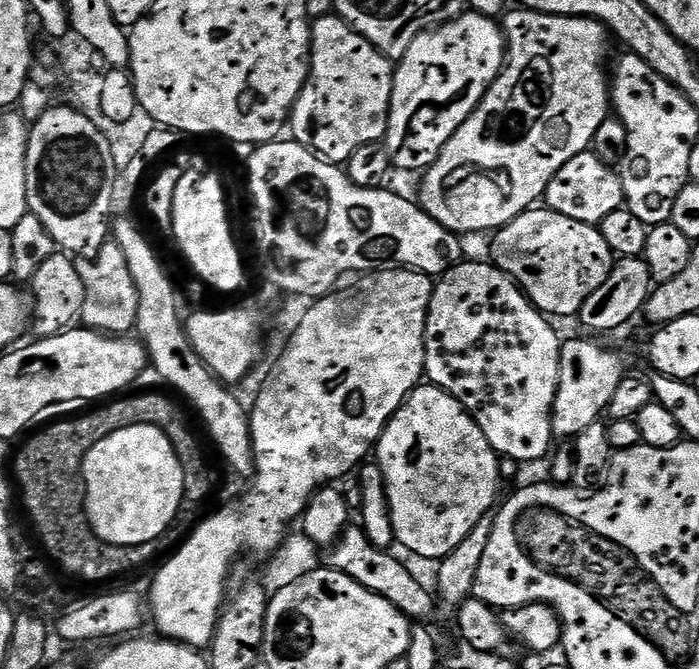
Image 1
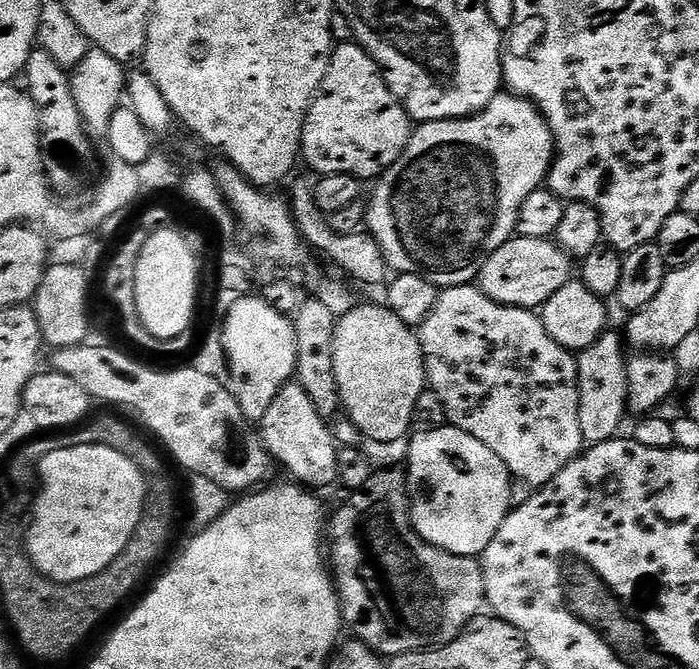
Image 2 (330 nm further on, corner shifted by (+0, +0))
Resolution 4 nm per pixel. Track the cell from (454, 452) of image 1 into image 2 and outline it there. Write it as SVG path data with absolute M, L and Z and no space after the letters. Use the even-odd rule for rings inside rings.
M443 427L428 428L407 441L412 525L425 542L436 548L480 558L508 516L514 477L486 442L478 442L478 438L457 428Z

